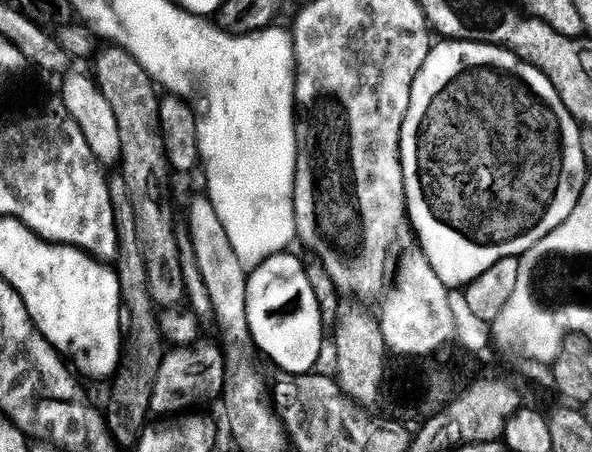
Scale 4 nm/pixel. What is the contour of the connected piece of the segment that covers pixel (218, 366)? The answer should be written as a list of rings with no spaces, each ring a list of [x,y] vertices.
[[[197,341],[191,346],[177,346],[165,354],[158,369],[158,377],[152,386],[150,411],[153,416],[156,414],[156,417],[171,417],[188,413],[193,409],[203,408],[200,406],[211,399],[219,400],[223,396],[226,378],[224,353],[213,343]]]

